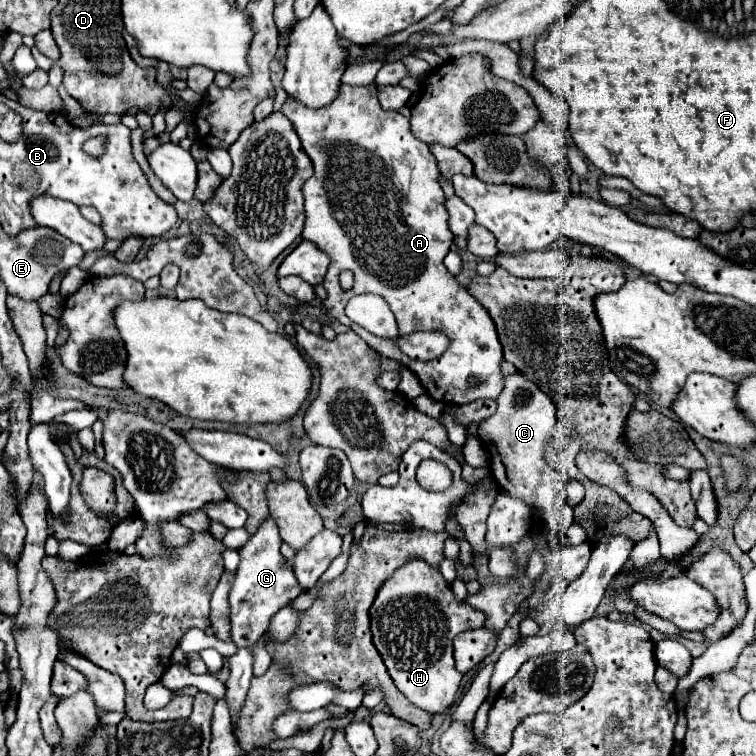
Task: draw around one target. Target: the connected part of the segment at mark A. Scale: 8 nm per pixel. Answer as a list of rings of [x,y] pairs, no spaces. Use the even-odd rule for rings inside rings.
[[[340,84],[340,96],[336,96],[336,102],[330,102],[320,110],[308,110],[306,106],[300,106],[296,98],[288,98],[282,106],[282,114],[294,124],[302,148],[314,164],[312,178],[308,178],[302,186],[306,208],[302,238],[314,242],[322,252],[330,256],[330,268],[322,282],[328,292],[328,296],[322,300],[322,308],[328,312],[328,316],[352,328],[380,354],[394,358],[410,368],[418,376],[424,390],[438,402],[462,406],[480,398],[498,398],[498,394],[504,390],[504,374],[500,370],[504,356],[496,326],[488,310],[484,310],[484,306],[480,306],[480,302],[476,302],[476,298],[472,298],[472,294],[468,294],[468,290],[444,266],[444,256],[450,252],[454,234],[448,230],[448,210],[444,206],[444,192],[438,184],[440,174],[436,174],[436,158],[428,150],[428,144],[420,142],[410,132],[410,120],[400,112],[382,110],[378,104],[376,86],[372,84]],[[340,270],[354,272],[354,288],[348,292],[344,292],[338,284]],[[366,292],[380,294],[388,302],[396,316],[400,336],[424,328],[442,328],[450,338],[448,350],[436,360],[416,362],[408,358],[394,340],[376,338],[368,330],[362,330],[344,314],[344,306],[352,296]],[[470,380],[476,380],[478,384],[472,386]]]

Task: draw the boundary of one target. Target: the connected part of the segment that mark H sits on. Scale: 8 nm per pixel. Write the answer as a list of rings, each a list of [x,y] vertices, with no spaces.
[[[414,560],[378,590],[378,596],[370,608],[372,642],[380,652],[390,678],[406,694],[406,698],[430,714],[446,712],[460,688],[462,674],[454,668],[452,638],[468,628],[484,626],[484,614],[468,604],[460,604],[452,588],[444,582],[438,568]]]

